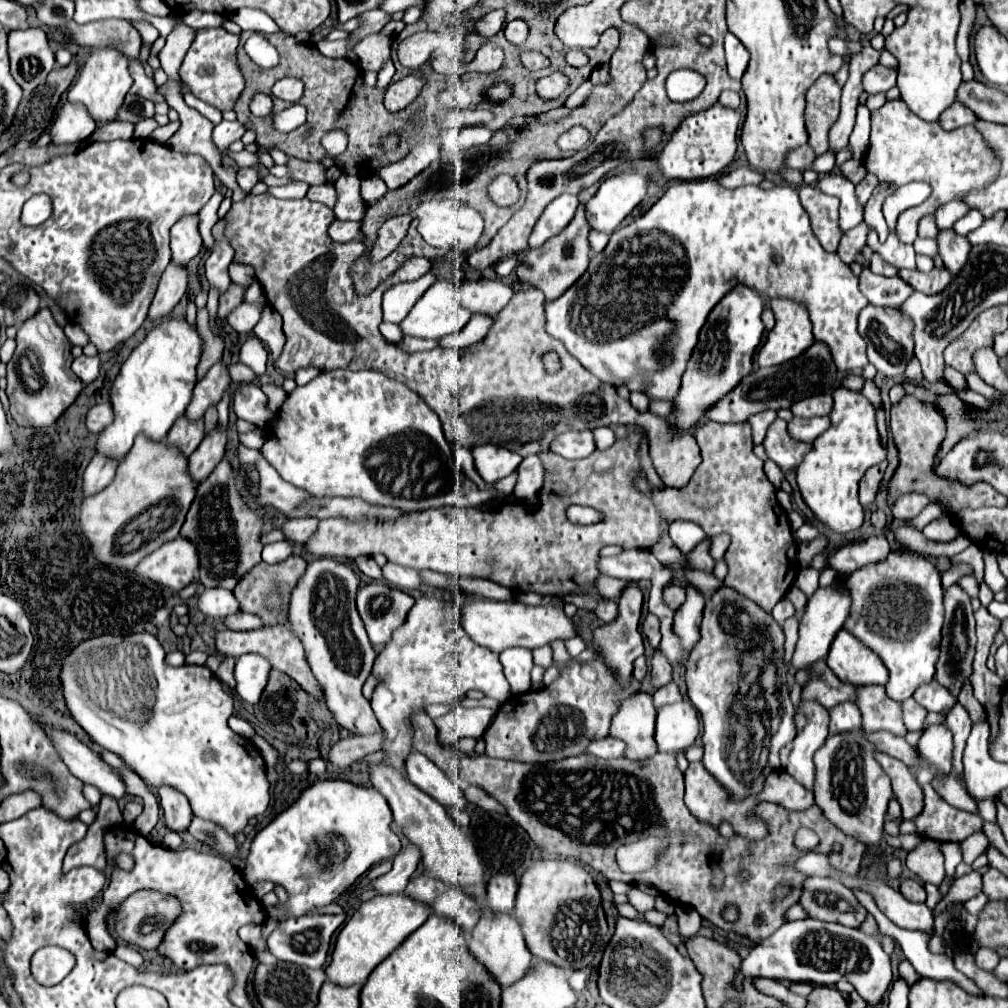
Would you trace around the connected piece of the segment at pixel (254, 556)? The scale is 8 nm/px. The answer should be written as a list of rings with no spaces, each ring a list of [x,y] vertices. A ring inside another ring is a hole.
[[[224,458],[208,476],[208,480],[200,482],[196,490],[196,498],[190,504],[186,522],[180,530],[180,536],[188,538],[198,548],[198,560],[200,560],[200,582],[206,588],[226,588],[234,590],[234,586],[240,582],[240,578],[256,566],[262,558],[262,520],[260,516],[248,508],[248,504],[242,502],[236,482],[232,476],[232,468],[228,460]]]

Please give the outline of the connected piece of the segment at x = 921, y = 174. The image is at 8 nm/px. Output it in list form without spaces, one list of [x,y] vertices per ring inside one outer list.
[[[902,98],[886,100],[882,108],[872,110],[870,148],[864,166],[868,172],[876,174],[878,182],[890,182],[896,186],[906,182],[928,182],[932,194],[922,204],[922,216],[934,214],[940,206],[952,200],[964,200],[972,190],[990,186],[1000,172],[998,156],[988,148],[984,136],[974,126],[946,132],[940,122],[920,120]]]

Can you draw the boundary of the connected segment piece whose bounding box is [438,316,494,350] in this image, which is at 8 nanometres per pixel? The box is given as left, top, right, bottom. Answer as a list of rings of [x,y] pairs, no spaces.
[[[472,316],[470,322],[456,334],[450,334],[446,338],[442,338],[438,342],[440,348],[468,348],[470,344],[478,342],[480,338],[486,336],[486,330],[488,326],[492,326],[494,318],[488,318],[488,316]]]

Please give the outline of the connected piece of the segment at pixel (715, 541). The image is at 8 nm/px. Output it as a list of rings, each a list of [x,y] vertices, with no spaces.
[[[718,534],[712,538],[712,548],[710,548],[710,554],[714,560],[722,560],[724,558],[724,552],[728,550],[728,544],[730,544],[730,536],[728,534]]]

